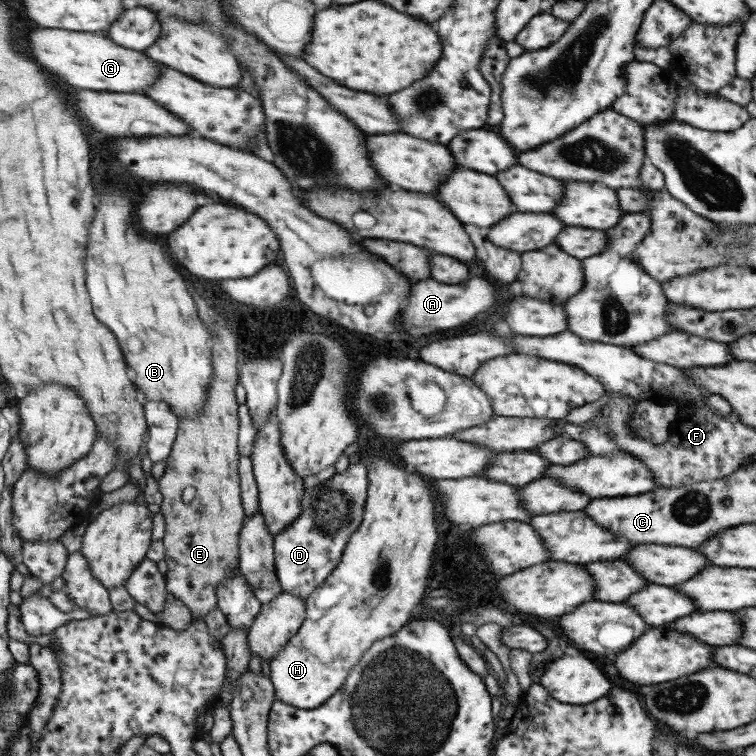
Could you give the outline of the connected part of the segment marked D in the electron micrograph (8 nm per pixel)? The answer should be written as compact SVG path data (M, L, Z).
M349 464L345 472L306 491L302 516L274 538L277 574L284 592L308 598L342 561L343 551L366 513L370 484L367 474L365 464Z

